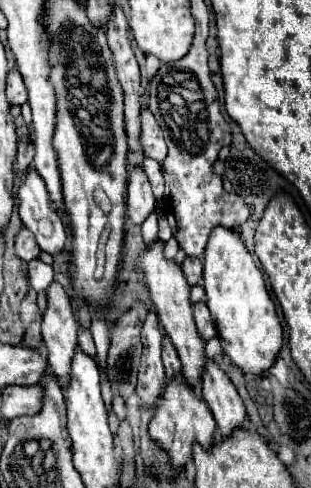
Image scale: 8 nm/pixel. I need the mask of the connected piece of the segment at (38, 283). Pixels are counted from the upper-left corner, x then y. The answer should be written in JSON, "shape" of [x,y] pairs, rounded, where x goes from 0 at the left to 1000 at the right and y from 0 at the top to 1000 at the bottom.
{"shape":[[[109,531],[90,539],[96,586],[122,596],[148,592],[174,574],[167,545],[145,541],[129,531]]]}

